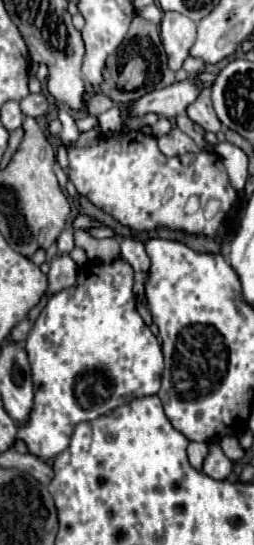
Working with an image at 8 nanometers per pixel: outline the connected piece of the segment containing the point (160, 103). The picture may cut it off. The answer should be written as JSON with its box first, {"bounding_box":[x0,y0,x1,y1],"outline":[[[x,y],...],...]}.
{"bounding_box":[130,70,216,118],"outline":[[[208,70],[198,72],[194,78],[174,82],[172,86],[142,96],[140,100],[134,102],[130,114],[142,116],[154,112],[166,118],[174,118],[176,114],[186,112],[186,108],[200,96],[204,88],[212,88],[212,82],[216,82],[216,72],[208,72]]]}

